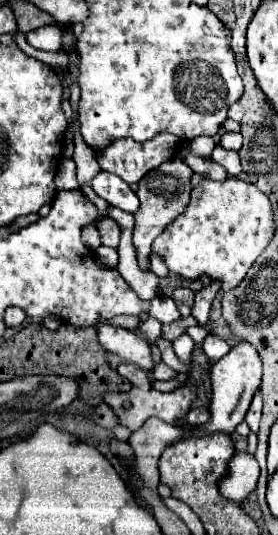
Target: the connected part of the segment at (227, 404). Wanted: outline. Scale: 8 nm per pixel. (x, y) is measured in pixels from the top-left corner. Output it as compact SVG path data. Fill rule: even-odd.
M246 341L238 343L234 349L230 349L230 353L226 353L220 361L216 361L212 365L210 381L212 381L210 421L206 425L200 425L200 429L204 429L204 433L222 431L222 433L230 435L244 421L244 415L252 403L252 397L260 387L262 363L260 363L258 351L252 349L252 345Z

